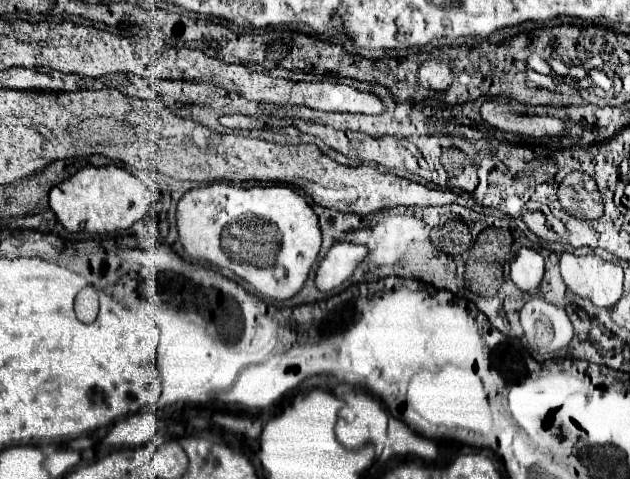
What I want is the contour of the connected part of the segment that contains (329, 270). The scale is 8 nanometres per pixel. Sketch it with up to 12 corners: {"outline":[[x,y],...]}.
{"outline":[[335,243],[317,269],[317,289],[349,281],[365,245]]}

